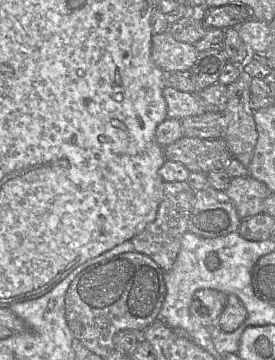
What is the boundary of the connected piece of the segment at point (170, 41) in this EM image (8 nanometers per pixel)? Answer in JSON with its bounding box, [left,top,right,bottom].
[151,31,198,74]

